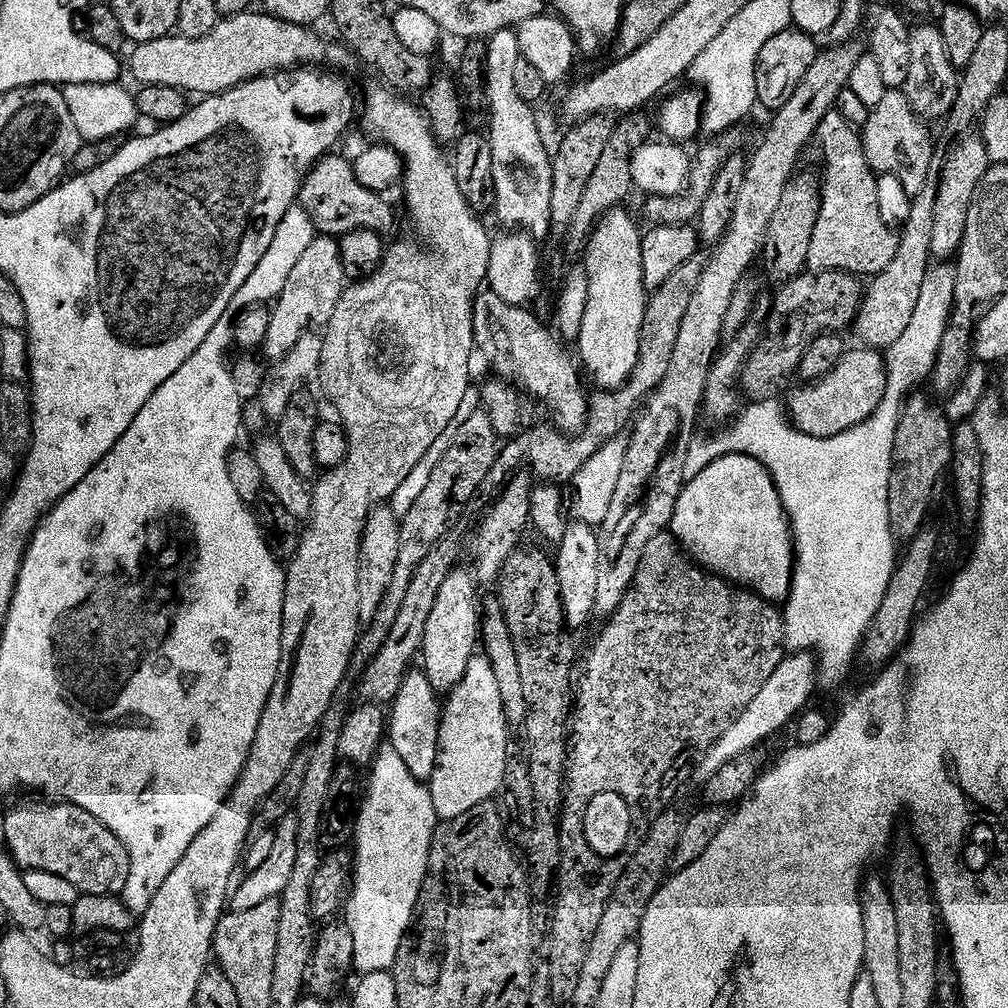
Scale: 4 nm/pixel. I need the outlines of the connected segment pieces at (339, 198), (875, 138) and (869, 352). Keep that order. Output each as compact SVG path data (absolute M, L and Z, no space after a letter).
M329 154L316 161L308 171L304 184L300 187L299 207L310 214L321 236L341 238L348 232L365 228L379 234L387 234L396 224L396 212L384 201L385 197L374 190L366 190L358 182L356 170L351 159Z
M889 90L886 98L878 102L868 113L868 121L862 129L864 153L873 173L882 176L897 176L906 186L911 196L917 196L926 186L926 178L930 166L934 162L932 156L932 136L928 133L929 125L917 116L903 91Z
M867 346L857 347L853 352L852 349L845 351L838 366L834 366L834 370L830 370L830 374L826 374L826 378L805 383L800 386L804 388L798 389L793 394L792 401L787 401L786 408L790 413L790 423L793 428L797 428L807 436L813 436L819 440L829 440L862 422L866 422L866 418L870 418L874 414L874 410L878 410L888 385L888 371L884 365L884 357L879 351Z

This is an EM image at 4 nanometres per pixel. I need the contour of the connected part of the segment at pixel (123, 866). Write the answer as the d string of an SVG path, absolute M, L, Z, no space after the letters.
M40 798L32 799L36 800L16 804L2 816L5 822L3 843L8 843L8 848L12 851L13 858L21 864L21 869L30 872L46 870L46 874L58 874L85 896L120 896L127 889L130 878L130 858L120 839L109 828L102 826L102 822L94 818L94 814L78 806L63 802L45 802Z

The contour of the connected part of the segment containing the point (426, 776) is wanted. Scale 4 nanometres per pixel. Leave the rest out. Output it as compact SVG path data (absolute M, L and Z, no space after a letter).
M422 670L409 671L407 678L402 682L400 687L400 693L395 696L391 701L392 712L390 708L390 715L386 720L386 740L387 743L394 746L394 750L398 750L399 756L402 757L402 762L406 762L406 770L410 770L410 774L414 774L414 778L418 778L422 782L431 781L434 774L434 766L436 765L436 759L438 758L438 734L440 733L440 717L442 715L442 700L435 690L430 686L430 678L426 678L426 674Z

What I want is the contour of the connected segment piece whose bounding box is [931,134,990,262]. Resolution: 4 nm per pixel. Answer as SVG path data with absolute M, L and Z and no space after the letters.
M965 135L957 139L952 153L942 160L940 169L940 185L938 198L934 202L934 225L932 233L932 258L940 262L953 259L959 252L962 238L965 236L966 214L970 214L970 202L982 182L986 178L986 170L990 166L988 151L979 135Z

